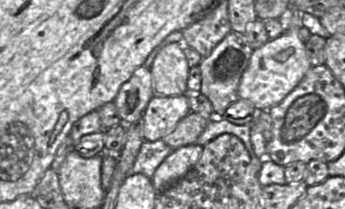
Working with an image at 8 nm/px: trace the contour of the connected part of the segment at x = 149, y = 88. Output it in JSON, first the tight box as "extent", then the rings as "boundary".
{"extent":[113,66,154,123],"boundary":[[[145,66],[138,67],[121,85],[113,100],[122,122],[133,123],[139,120],[154,95],[151,70]]]}

